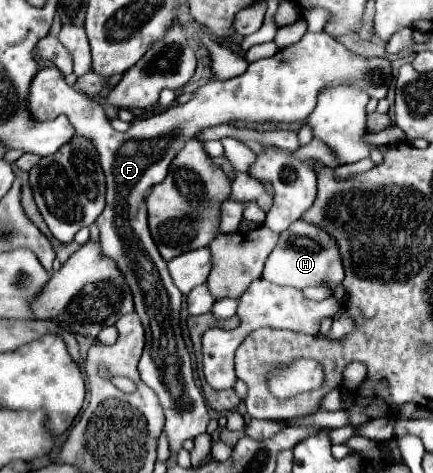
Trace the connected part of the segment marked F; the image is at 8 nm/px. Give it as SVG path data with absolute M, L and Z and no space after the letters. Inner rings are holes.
M306 32L302 36L300 42L296 42L294 46L286 48L286 50L278 50L274 56L270 58L262 58L256 60L248 66L248 70L240 76L234 76L230 80L210 80L208 84L200 86L194 90L194 96L186 102L186 104L176 104L170 106L168 110L160 112L160 114L152 114L148 118L138 118L130 124L130 128L126 132L116 132L102 106L90 98L84 96L82 92L76 92L74 88L70 88L64 80L64 76L54 68L42 68L28 90L28 98L26 98L26 108L30 112L30 116L36 122L46 122L46 120L54 120L58 114L66 114L68 120L72 122L72 126L76 128L76 132L84 138L88 138L98 156L100 156L100 166L104 170L106 176L106 208L98 218L98 226L100 226L100 242L102 242L102 250L104 254L108 254L118 266L120 270L124 270L124 276L128 278L128 286L132 288L134 294L134 306L136 306L136 314L140 316L144 330L146 330L146 346L144 346L144 354L140 358L138 370L140 370L140 378L158 394L160 404L164 408L164 416L166 416L166 424L164 424L164 432L168 436L168 444L172 454L176 456L178 450L182 448L182 442L188 438L196 438L198 434L206 432L208 426L208 410L204 404L204 398L194 382L192 376L192 362L190 362L190 352L186 348L184 336L182 336L182 328L180 328L180 308L182 308L182 292L174 286L172 276L166 268L166 260L160 256L150 230L148 230L148 210L146 210L146 196L148 190L162 182L168 174L168 168L174 160L174 156L184 148L184 144L192 138L196 138L198 132L202 132L204 128L212 128L212 126L220 126L220 124L228 124L228 122L246 122L246 124L290 124L290 122L300 122L304 120L316 106L318 94L324 88L330 86L340 86L340 84L354 84L358 86L362 92L366 92L370 98L382 100L388 94L392 82L392 68L390 68L390 60L386 58L364 58L358 56L354 52L350 52L346 46L342 46L338 40L334 40L332 36L320 32L320 34L310 34Z

